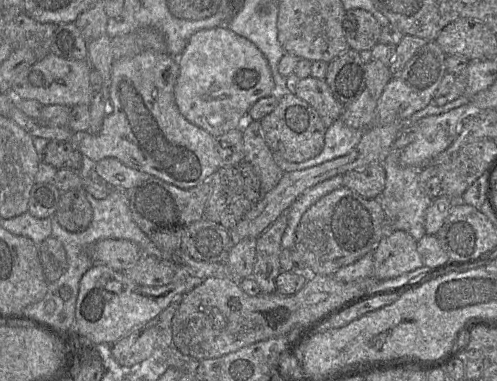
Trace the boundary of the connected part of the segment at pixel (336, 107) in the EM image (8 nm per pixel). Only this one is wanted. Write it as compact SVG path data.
M311 76L299 80L294 95L315 109L326 129L341 117L344 109L344 105L333 96L326 82Z

